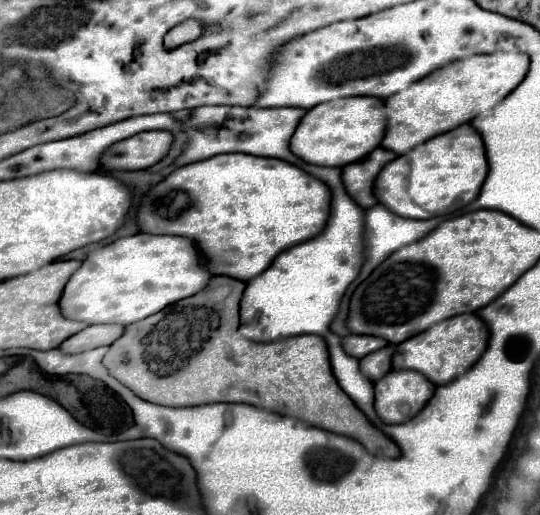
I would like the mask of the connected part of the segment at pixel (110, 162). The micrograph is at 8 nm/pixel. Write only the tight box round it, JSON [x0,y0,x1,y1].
[100,132,172,170]

